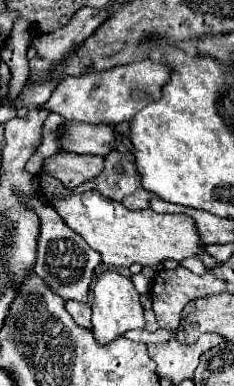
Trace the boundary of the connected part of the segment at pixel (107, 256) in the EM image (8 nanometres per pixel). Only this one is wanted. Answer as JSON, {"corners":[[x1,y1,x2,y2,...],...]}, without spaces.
{"corners":[[83,192,71,196,57,196,51,206,63,218,63,222,77,232,95,252,101,254,107,266,131,266,131,264,157,264,163,260,183,260,189,256,201,256,207,268,215,266,215,260,203,252,195,222,183,214,157,214,147,210,129,210,123,204,101,196,99,192]]}

